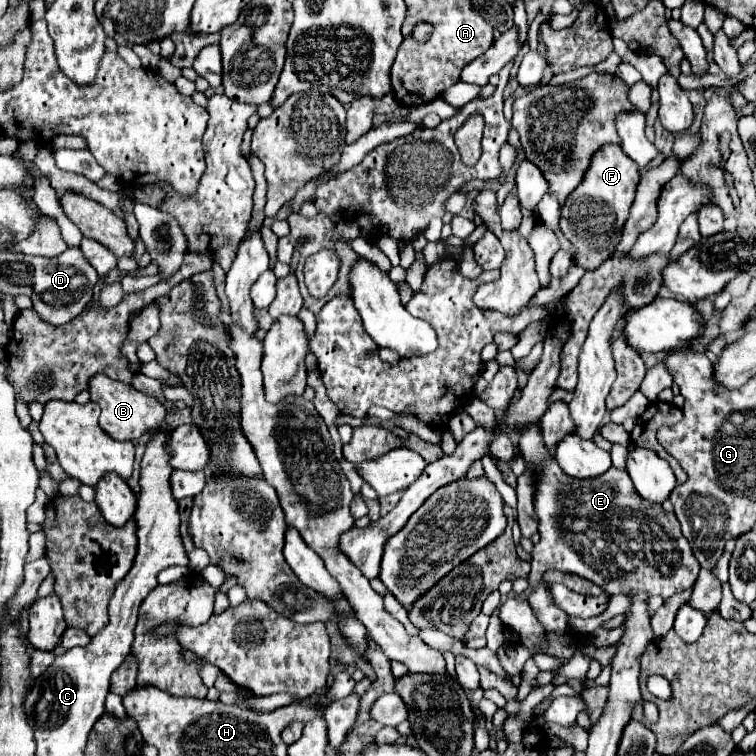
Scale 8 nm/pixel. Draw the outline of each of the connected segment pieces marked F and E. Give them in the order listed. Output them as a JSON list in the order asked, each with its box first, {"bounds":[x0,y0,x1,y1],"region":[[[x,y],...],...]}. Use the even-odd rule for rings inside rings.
[{"bounds":[561,145,639,271],"region":[[[603,145],[593,153],[591,163],[583,175],[583,181],[569,193],[561,211],[561,231],[577,247],[577,265],[587,271],[595,271],[609,259],[611,249],[619,243],[623,225],[629,217],[629,209],[639,183],[639,167],[623,153],[619,145]]]},{"bounds":[519,423,701,599],"region":[[[539,423],[527,425],[519,439],[525,467],[535,475],[535,513],[539,517],[541,535],[531,555],[529,587],[537,587],[547,569],[559,569],[589,579],[609,595],[647,593],[667,599],[693,587],[701,565],[685,541],[677,517],[665,513],[659,503],[641,499],[627,471],[611,467],[601,477],[593,479],[567,477],[557,459],[549,453],[539,427]],[[637,511],[641,511],[641,515],[631,515]],[[587,531],[593,535],[609,533],[609,539],[589,539]]]}]

